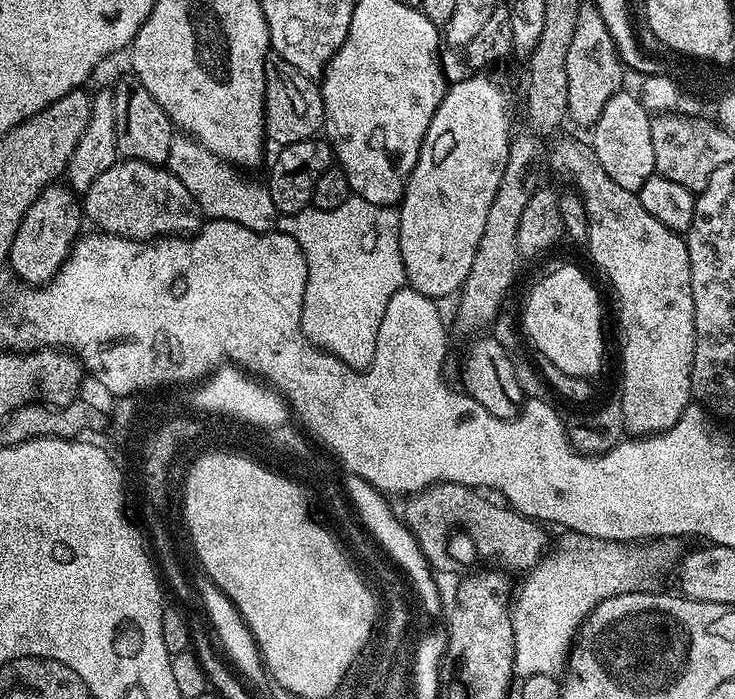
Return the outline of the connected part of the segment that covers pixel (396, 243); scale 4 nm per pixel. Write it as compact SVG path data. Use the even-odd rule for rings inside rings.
M351 195L346 202L342 202L342 206L338 206L338 210L318 210L311 206L303 208L298 214L293 216L280 216L278 220L279 231L290 234L294 238L294 242L298 242L298 246L302 246L302 254L306 258L306 266L308 267L308 277L306 278L306 286L304 287L304 301L302 302L302 330L304 337L312 344L324 349L326 352L337 356L339 360L346 366L363 370L369 368L372 359L376 353L376 343L378 342L378 326L382 326L382 318L388 313L388 303L390 298L399 290L405 287L404 279L404 263L402 262L402 250L400 249L400 214L395 207L387 204L375 204L374 202L366 202L358 195Z

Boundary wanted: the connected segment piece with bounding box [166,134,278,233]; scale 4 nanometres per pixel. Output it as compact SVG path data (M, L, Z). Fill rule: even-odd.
M173 135L166 167L176 175L178 182L182 182L182 186L186 186L186 190L190 190L208 220L238 222L255 232L273 231L278 213L267 187L261 181L259 184L256 180L247 180L243 171L237 170L227 160L218 158L192 137Z

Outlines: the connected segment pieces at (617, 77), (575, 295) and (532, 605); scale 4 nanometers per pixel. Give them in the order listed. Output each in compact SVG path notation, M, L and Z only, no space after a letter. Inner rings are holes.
M586 2L578 10L578 26L574 26L574 39L566 54L566 82L568 83L567 119L576 124L595 125L606 102L621 91L626 68L620 61L614 39L606 28L602 14L592 2Z
M572 264L554 269L529 290L522 332L539 355L566 374L595 378L604 364L604 312L600 309L600 292L592 285L591 278Z
M565 531L561 536L564 537L557 542L556 549L554 544L551 551L541 556L535 568L527 573L528 581L521 588L519 585L511 601L514 658L522 658L522 664L520 660L512 662L513 673L520 666L524 670L524 658L544 658L544 664L540 664L544 670L548 670L548 664L563 664L562 656L568 656L572 642L580 631L580 623L592 613L594 606L606 602L608 598L643 589L644 580L649 578L651 572L666 567L672 560L672 552L664 542L603 540L570 531Z

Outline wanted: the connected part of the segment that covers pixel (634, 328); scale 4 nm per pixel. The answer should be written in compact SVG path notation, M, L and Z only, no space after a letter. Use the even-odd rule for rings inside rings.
M560 140L552 149L550 147L547 149L546 160L547 163L552 163L552 168L558 175L569 176L572 179L571 187L579 192L580 197L584 200L586 218L588 219L586 249L588 248L589 254L592 255L593 262L608 275L608 280L612 283L613 290L616 291L616 300L620 303L620 336L624 339L624 389L620 392L618 403L624 415L625 429L637 437L665 432L680 421L682 414L690 407L690 401L693 399L692 367L694 366L694 350L696 349L696 331L694 330L694 294L690 286L690 254L685 237L679 232L671 232L669 228L662 226L662 222L658 222L658 218L652 217L646 210L646 206L642 206L637 193L618 186L599 165L598 158L595 157L591 147L585 141L583 144L580 140Z

